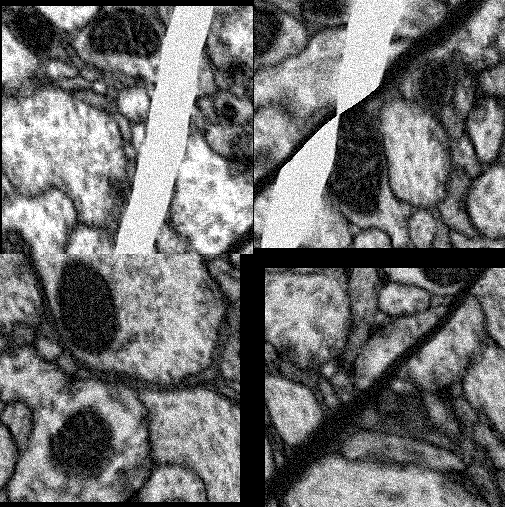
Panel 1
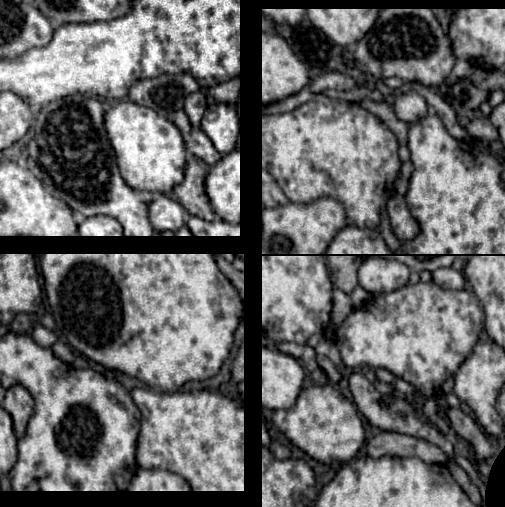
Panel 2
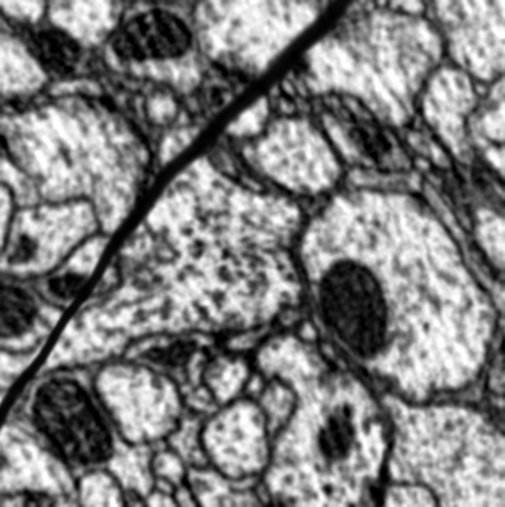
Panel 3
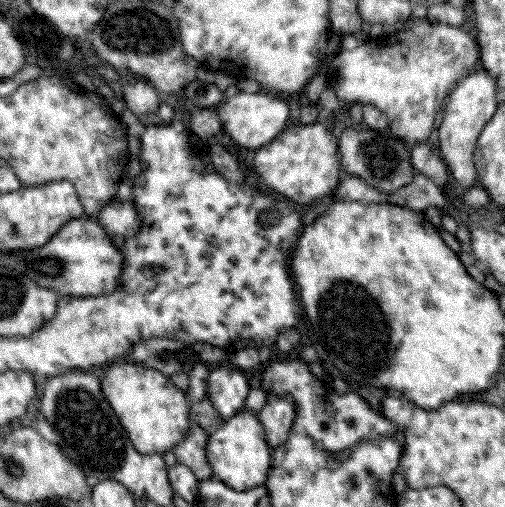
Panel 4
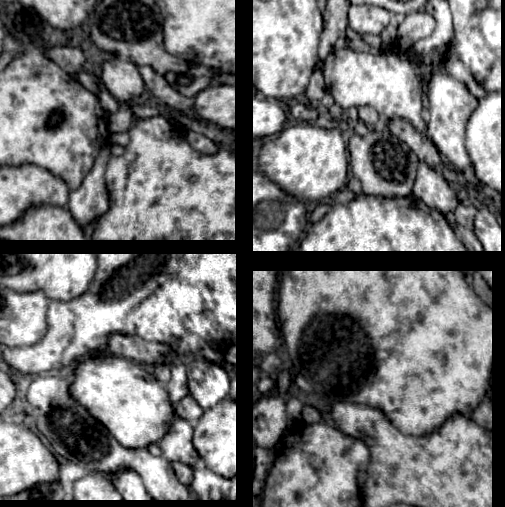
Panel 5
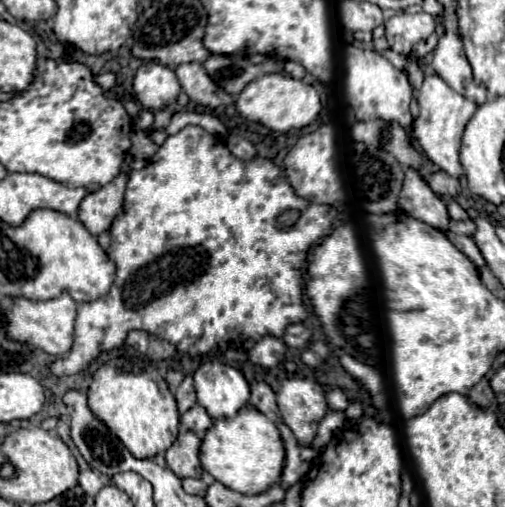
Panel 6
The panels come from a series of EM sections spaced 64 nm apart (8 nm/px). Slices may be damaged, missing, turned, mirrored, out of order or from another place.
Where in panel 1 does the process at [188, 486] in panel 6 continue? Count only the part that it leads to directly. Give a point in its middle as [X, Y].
[422, 227]

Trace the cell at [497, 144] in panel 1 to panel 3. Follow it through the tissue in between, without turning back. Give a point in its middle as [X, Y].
[227, 373]

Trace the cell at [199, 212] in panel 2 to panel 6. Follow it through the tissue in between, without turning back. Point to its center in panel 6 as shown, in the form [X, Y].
[181, 459]

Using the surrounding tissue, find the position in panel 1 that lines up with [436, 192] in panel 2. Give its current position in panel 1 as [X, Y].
[201, 211]

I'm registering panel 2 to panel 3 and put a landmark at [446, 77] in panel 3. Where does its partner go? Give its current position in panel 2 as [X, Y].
[480, 349]

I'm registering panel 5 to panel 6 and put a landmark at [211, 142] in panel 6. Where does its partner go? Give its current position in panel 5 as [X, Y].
[171, 136]

